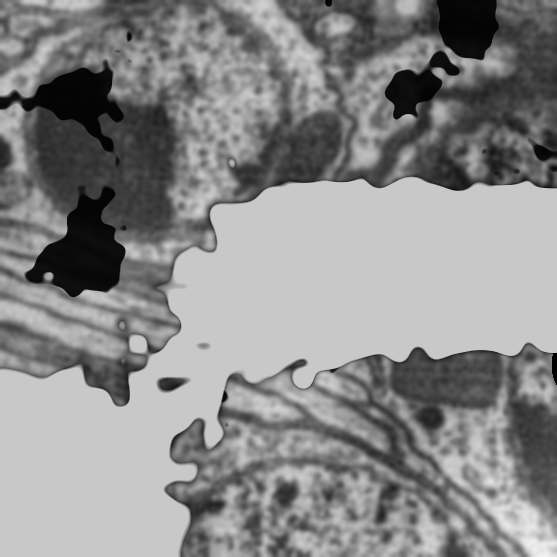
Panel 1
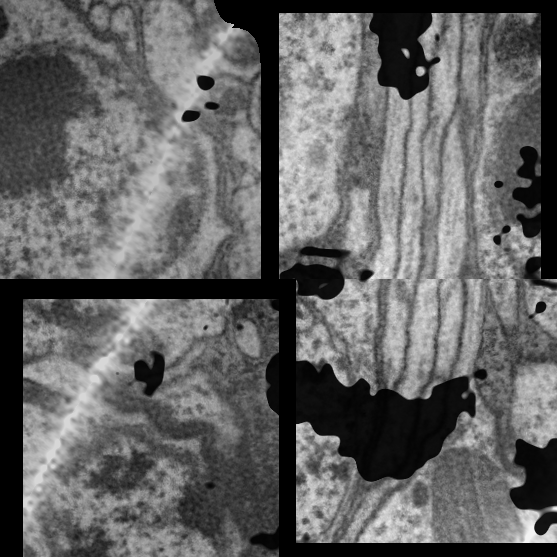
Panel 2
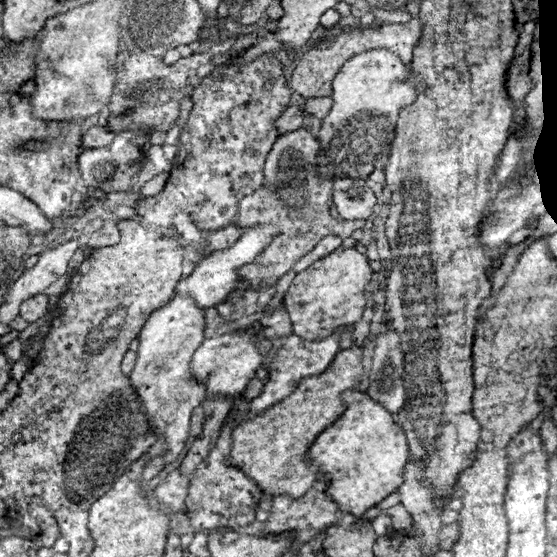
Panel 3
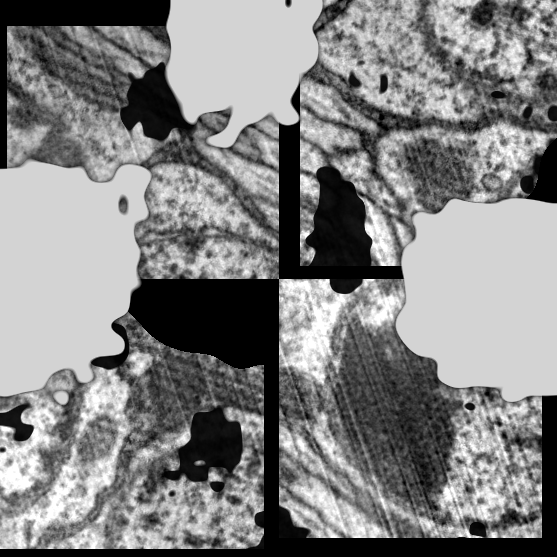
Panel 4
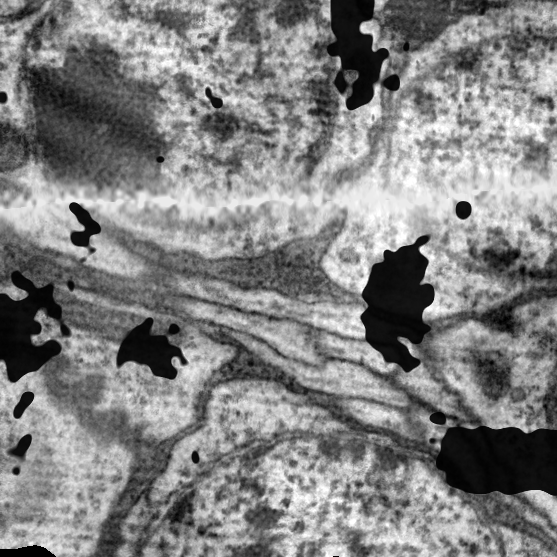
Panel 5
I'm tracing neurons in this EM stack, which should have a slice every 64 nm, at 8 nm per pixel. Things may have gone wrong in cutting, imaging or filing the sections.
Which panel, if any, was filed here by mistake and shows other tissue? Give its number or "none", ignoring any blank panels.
3

